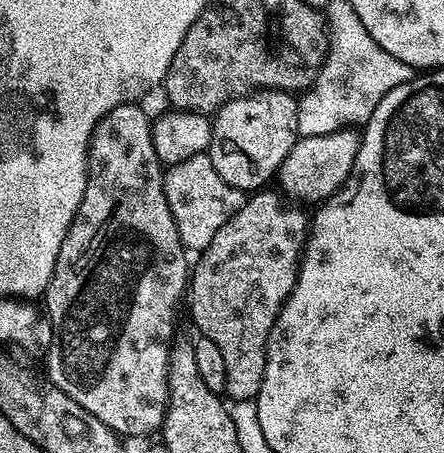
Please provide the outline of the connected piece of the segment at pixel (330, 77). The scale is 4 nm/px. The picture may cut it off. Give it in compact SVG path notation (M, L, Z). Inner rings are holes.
M348 17L332 19L331 49L325 65L317 81L300 95L297 104L300 137L323 136L357 124L353 122L364 123L391 88L399 88L399 84L407 84L415 76L413 67L403 64L403 60L395 60L395 56L383 52L371 40L367 28L363 28L363 20Z

